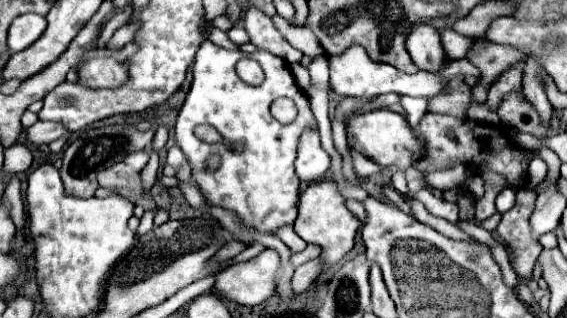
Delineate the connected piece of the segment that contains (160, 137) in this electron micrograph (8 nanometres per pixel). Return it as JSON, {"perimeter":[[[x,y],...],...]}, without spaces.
{"perimeter":[[[158,127],[156,133],[154,133],[154,139],[152,139],[152,151],[160,153],[160,149],[166,145],[166,139],[168,139],[168,129],[166,127]]]}

